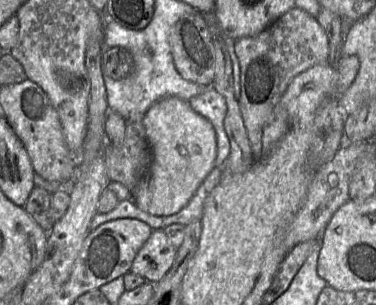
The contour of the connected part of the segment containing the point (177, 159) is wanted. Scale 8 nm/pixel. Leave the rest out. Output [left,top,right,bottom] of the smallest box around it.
[132,97,215,215]

